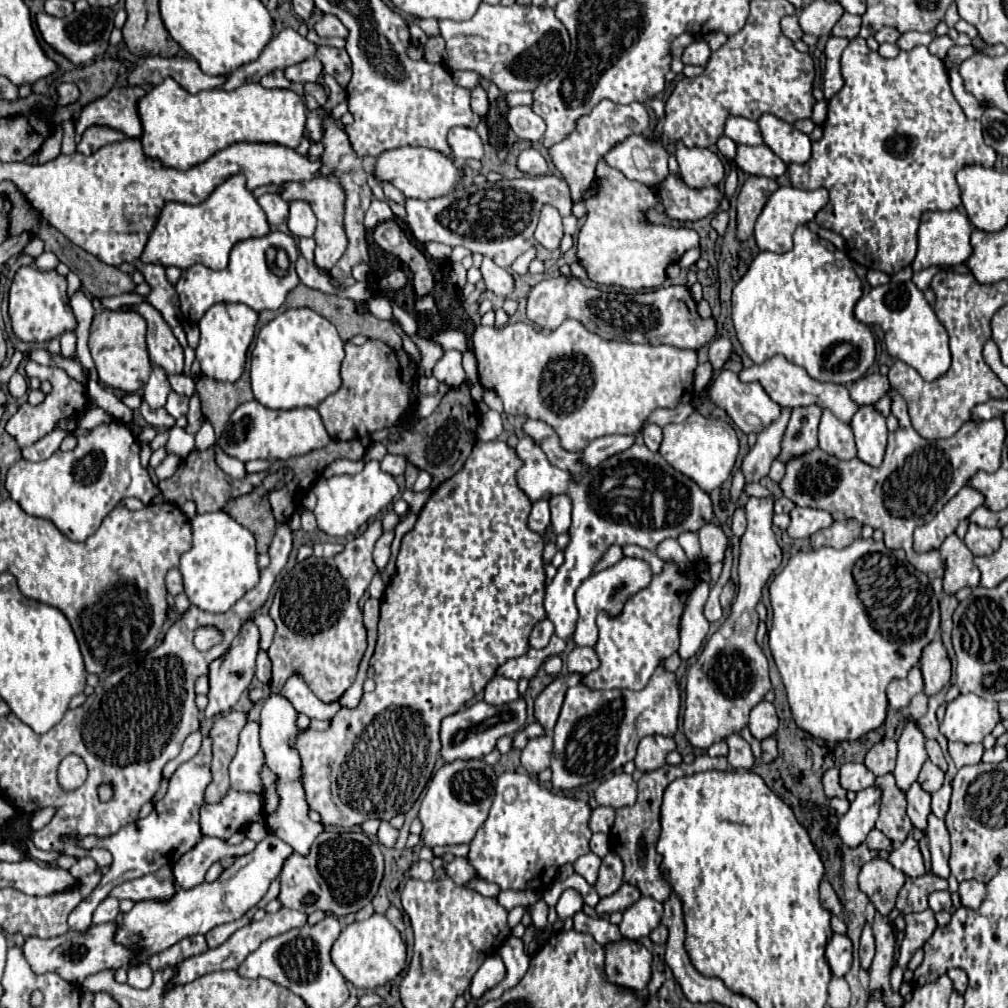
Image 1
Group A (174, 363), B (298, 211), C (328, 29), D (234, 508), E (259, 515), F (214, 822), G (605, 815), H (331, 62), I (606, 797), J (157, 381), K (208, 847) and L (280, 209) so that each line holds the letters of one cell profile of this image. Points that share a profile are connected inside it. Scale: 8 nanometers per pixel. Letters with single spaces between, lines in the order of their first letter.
A
B
C
D E
F
G
H
I
J
K
L

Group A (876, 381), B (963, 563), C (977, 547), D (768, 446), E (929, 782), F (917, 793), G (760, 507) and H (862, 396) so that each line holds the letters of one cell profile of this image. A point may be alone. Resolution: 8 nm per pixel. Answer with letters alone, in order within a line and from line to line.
A H
B
C
D
E
F
G

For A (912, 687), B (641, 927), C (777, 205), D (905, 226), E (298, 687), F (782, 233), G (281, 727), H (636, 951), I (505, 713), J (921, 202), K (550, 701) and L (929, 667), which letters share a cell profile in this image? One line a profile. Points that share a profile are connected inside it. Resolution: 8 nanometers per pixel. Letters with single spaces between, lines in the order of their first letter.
A
B
C F
D J
E
G
H
I
K
L

